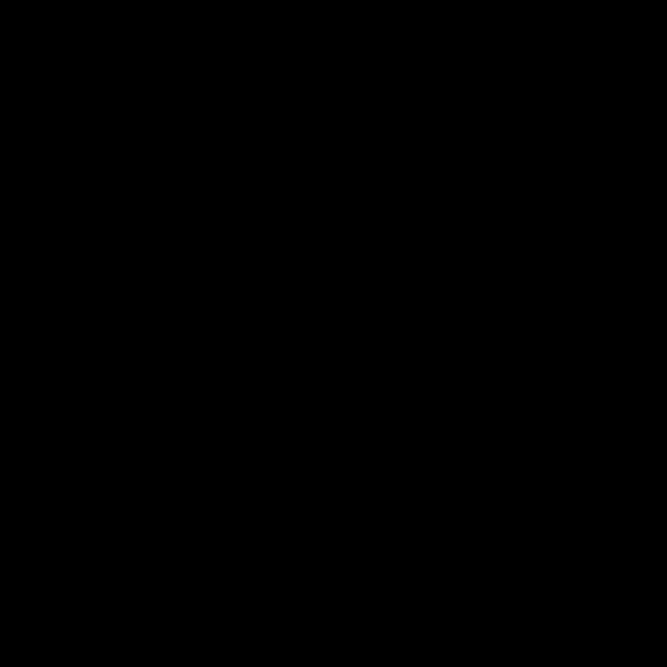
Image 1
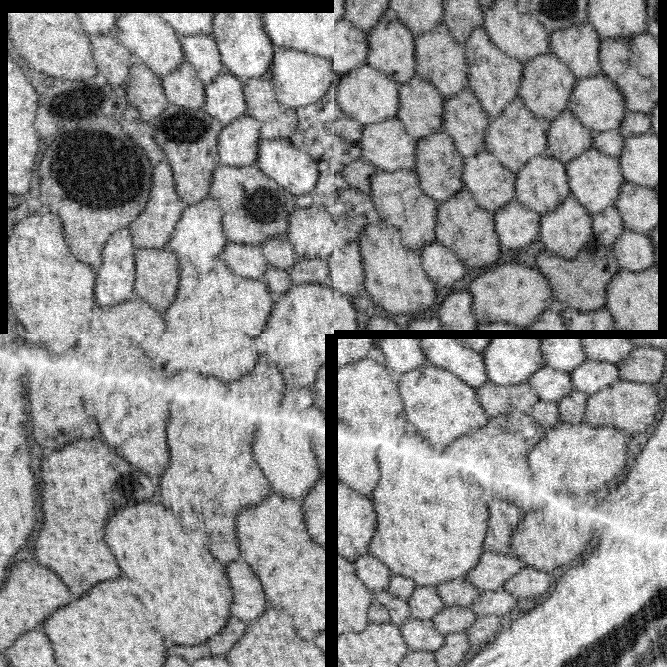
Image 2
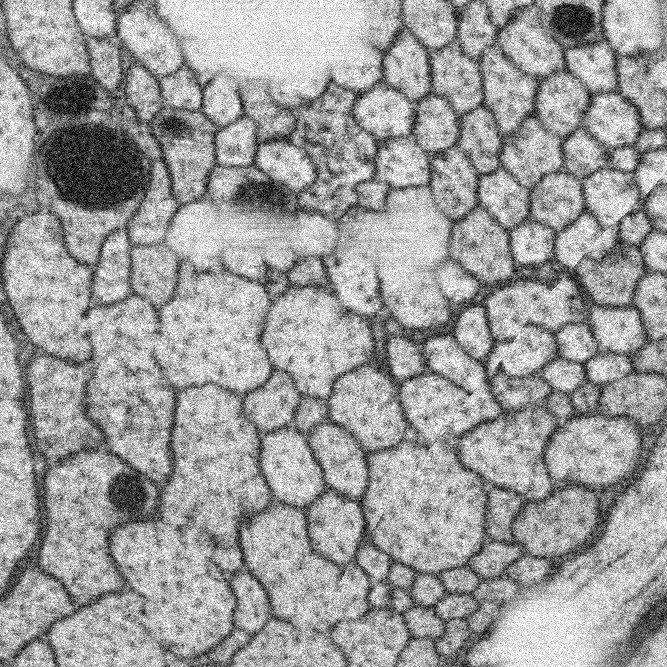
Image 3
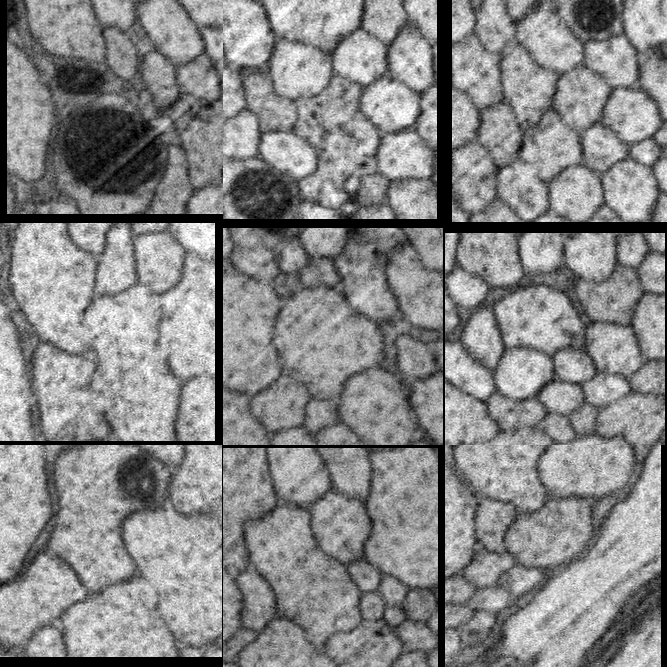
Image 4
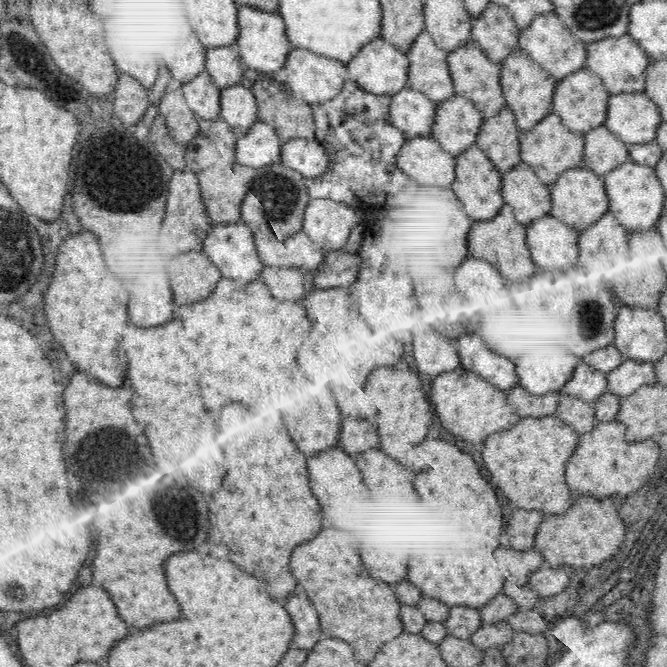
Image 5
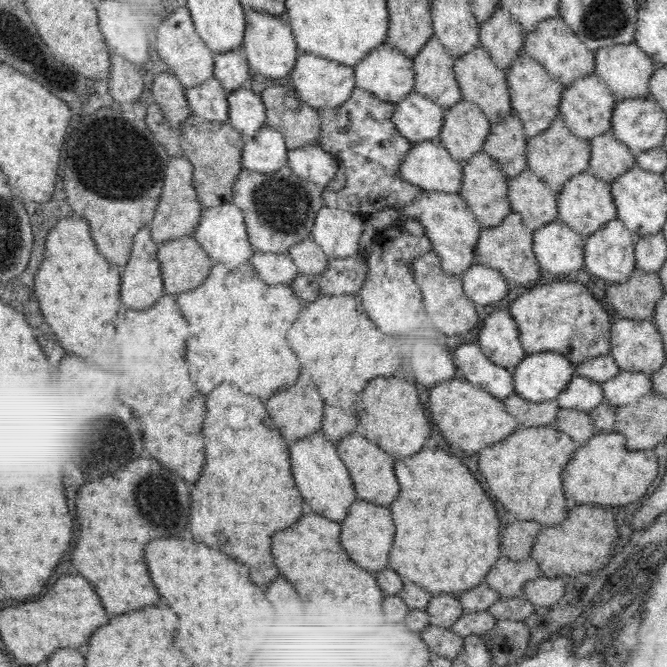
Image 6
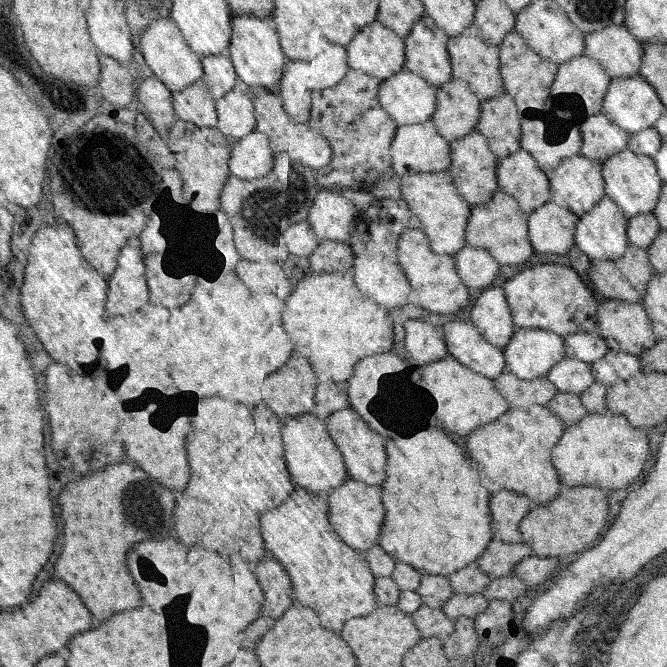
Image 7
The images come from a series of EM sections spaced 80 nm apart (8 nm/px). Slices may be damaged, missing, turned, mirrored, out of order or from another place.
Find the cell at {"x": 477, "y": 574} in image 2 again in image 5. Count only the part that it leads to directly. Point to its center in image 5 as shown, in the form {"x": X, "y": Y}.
{"x": 511, "y": 567}

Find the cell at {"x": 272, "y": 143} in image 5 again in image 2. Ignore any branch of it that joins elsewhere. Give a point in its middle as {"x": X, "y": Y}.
{"x": 238, "y": 140}

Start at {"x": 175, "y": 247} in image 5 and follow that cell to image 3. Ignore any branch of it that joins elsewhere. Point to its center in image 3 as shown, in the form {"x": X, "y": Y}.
{"x": 150, "y": 226}

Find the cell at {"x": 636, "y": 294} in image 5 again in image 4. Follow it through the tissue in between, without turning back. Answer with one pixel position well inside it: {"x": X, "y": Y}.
{"x": 612, "y": 300}

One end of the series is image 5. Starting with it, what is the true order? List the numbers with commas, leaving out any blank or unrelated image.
5, 6, 7, 4, 3, 2

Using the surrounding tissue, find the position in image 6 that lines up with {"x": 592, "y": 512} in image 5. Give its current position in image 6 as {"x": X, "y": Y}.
{"x": 595, "y": 525}

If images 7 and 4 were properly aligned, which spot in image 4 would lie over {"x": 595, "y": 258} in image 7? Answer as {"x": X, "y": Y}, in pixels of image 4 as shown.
{"x": 591, "y": 282}

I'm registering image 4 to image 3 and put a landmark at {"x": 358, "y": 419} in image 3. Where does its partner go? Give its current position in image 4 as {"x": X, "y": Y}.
{"x": 362, "y": 416}

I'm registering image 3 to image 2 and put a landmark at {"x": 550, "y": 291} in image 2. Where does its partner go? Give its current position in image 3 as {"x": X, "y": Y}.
{"x": 572, "y": 289}

